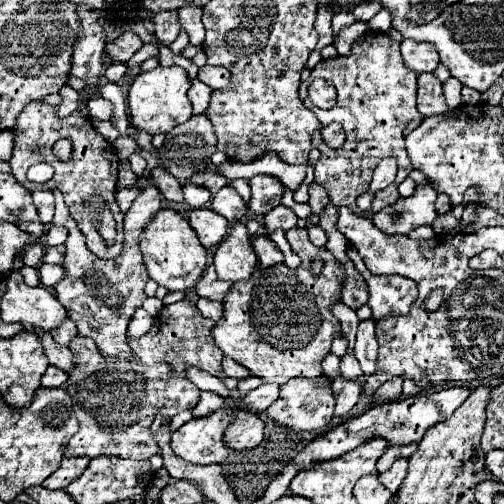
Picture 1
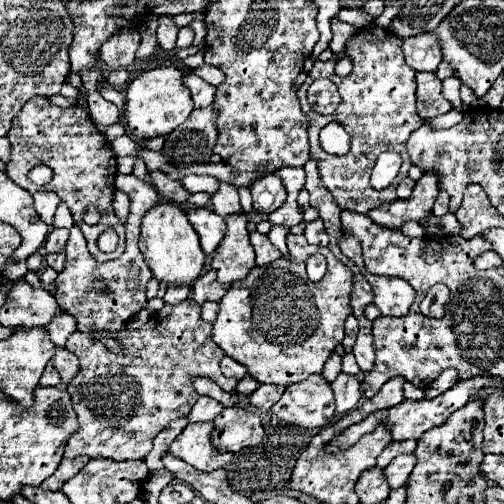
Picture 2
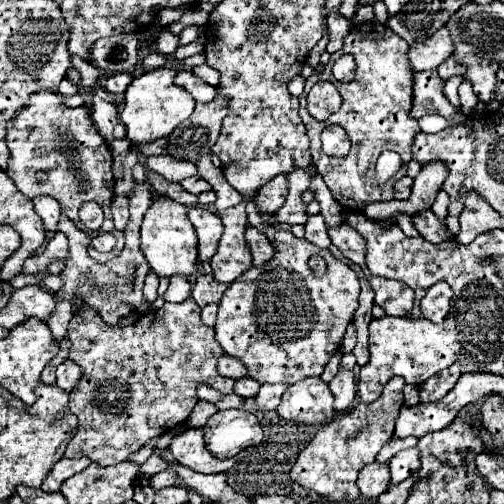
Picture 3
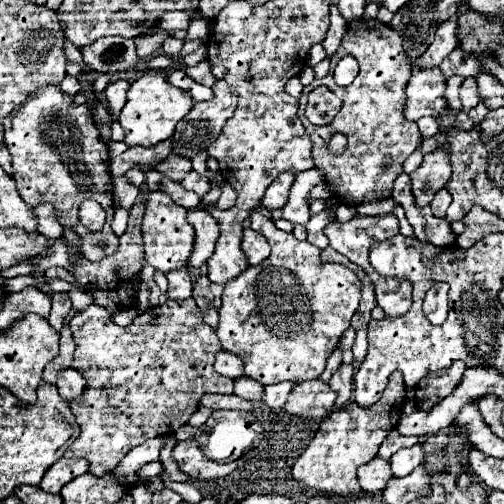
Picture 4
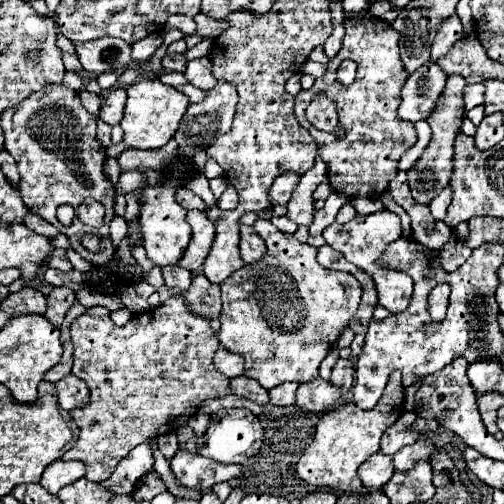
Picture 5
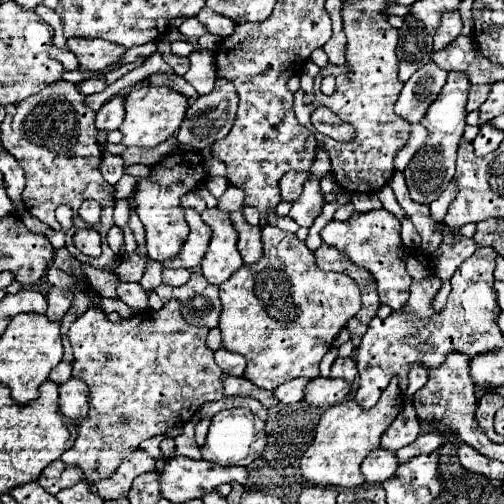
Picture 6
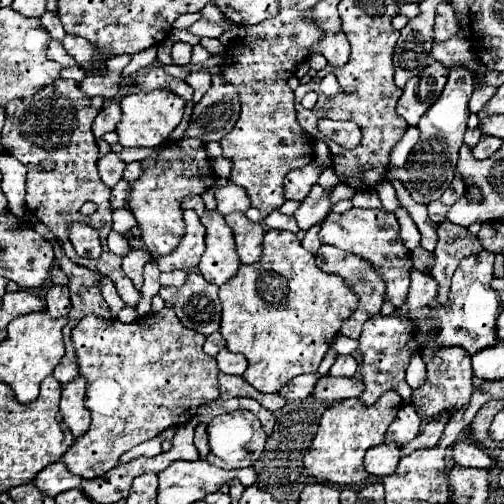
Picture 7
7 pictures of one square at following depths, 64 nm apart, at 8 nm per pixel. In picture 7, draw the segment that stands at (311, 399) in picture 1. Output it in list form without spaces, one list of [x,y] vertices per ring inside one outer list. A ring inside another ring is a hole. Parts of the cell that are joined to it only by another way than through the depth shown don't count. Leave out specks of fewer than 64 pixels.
[[[322,376],[316,382],[316,388],[312,392],[312,398],[318,402],[340,402],[346,398],[358,398],[364,390],[364,384],[356,378],[332,378],[332,376]]]

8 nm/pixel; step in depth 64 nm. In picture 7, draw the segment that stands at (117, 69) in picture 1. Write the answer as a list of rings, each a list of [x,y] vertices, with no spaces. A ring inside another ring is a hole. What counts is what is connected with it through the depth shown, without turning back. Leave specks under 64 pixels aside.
[[[114,100],[98,112],[98,116],[92,124],[92,132],[96,138],[102,138],[106,132],[112,132],[118,122],[120,122],[120,102]]]

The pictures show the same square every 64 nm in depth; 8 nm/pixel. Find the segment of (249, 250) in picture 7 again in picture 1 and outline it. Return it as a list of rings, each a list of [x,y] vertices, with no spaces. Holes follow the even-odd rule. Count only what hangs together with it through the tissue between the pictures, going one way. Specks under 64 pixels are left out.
[[[256,236],[252,244],[254,244],[254,252],[256,252],[258,262],[260,262],[262,268],[276,266],[276,264],[282,264],[284,262],[284,254],[278,250],[278,246],[270,238]]]

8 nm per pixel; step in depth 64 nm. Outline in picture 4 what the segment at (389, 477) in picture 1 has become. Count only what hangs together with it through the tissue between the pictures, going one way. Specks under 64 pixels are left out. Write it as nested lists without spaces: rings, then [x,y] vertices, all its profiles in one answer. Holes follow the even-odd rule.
[[[420,444],[396,452],[396,454],[390,458],[390,466],[392,466],[394,478],[408,476],[408,472],[412,472],[414,468],[418,468],[418,466],[422,464],[422,460],[424,460],[424,452],[422,452]]]

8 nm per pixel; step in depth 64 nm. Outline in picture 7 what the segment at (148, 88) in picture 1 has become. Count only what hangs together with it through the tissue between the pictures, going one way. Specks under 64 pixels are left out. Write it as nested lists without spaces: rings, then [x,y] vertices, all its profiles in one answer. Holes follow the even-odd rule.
[[[152,90],[152,92],[136,92],[128,94],[120,102],[122,106],[122,120],[116,126],[116,132],[120,136],[122,146],[160,146],[168,140],[168,136],[174,132],[174,128],[182,122],[184,106],[186,102],[180,96],[174,96],[174,92],[164,90]]]

